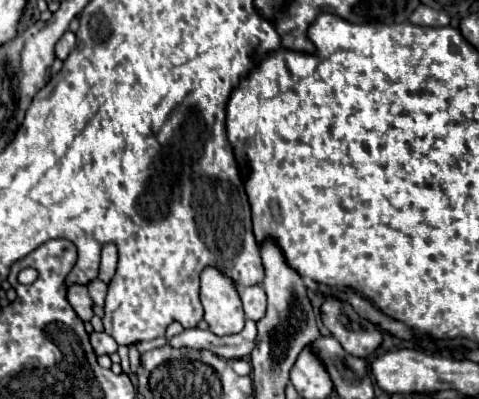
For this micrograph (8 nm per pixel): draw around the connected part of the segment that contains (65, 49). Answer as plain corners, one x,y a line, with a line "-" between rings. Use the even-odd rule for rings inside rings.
66,31
66,33
60,37
60,41
56,43
56,57
64,61
64,59
68,57
68,53
74,49
74,43
76,43
74,33
72,33
72,31

